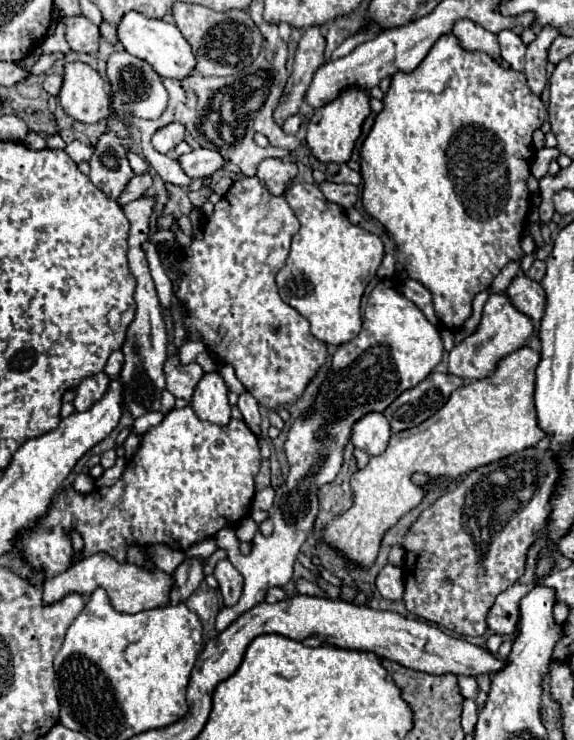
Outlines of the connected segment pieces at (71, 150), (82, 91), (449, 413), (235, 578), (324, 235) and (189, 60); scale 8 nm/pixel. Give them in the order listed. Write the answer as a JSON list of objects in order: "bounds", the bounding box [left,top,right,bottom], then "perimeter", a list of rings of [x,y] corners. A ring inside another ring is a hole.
[{"bounds":[66,140,94,164],"perimeter":[[[74,140],[74,142],[70,142],[66,146],[66,152],[76,164],[80,164],[82,160],[90,160],[90,156],[94,153],[94,146],[89,147],[89,145],[80,142],[80,140]]]},{"bounds":[58,62,108,122],"perimeter":[[[84,62],[64,64],[58,102],[78,122],[100,122],[108,116],[108,88],[100,74]]]},{"bounds":[322,346,544,568],"perimeter":[[[524,346],[508,354],[506,358],[502,358],[492,376],[470,382],[454,390],[450,400],[432,418],[424,420],[420,426],[414,426],[412,430],[402,430],[400,434],[392,434],[384,454],[372,456],[364,470],[352,474],[350,486],[354,490],[354,506],[326,526],[322,540],[326,544],[332,544],[336,550],[340,550],[348,560],[364,568],[370,568],[376,560],[380,540],[386,534],[386,530],[392,528],[404,514],[408,514],[424,498],[422,486],[414,486],[410,480],[412,472],[426,472],[432,476],[432,482],[440,478],[458,478],[480,466],[486,466],[490,462],[496,462],[514,452],[534,446],[544,436],[544,432],[538,426],[536,408],[534,408],[534,376],[536,376],[538,362],[540,362],[540,352],[532,350],[530,346]]]},{"bounds":[214,558,244,606],"perimeter":[[[224,558],[224,560],[220,560],[216,564],[214,576],[216,576],[218,584],[220,584],[220,592],[224,596],[224,604],[226,606],[234,606],[238,602],[240,594],[242,594],[242,582],[244,582],[242,574],[230,564],[228,558]]]},{"bounds":[276,184,384,344],"perimeter":[[[292,184],[286,194],[286,202],[294,210],[296,218],[300,220],[300,230],[292,238],[292,248],[286,260],[286,266],[278,272],[276,284],[280,290],[280,298],[296,308],[308,322],[310,332],[318,340],[326,344],[346,344],[350,342],[362,328],[362,316],[360,316],[360,300],[366,288],[366,282],[376,274],[382,256],[384,256],[384,244],[380,236],[370,234],[354,224],[350,224],[346,212],[342,206],[336,206],[334,202],[328,202],[320,188],[316,184]]]},{"bounds":[116,10,196,78],"perimeter":[[[132,10],[132,12],[124,14],[124,18],[118,22],[116,34],[118,34],[120,44],[130,54],[146,60],[164,78],[184,78],[184,76],[190,74],[190,70],[196,64],[196,58],[194,58],[194,54],[190,50],[190,44],[180,34],[180,30],[172,22],[168,22],[168,20],[146,18],[140,12]]]}]

